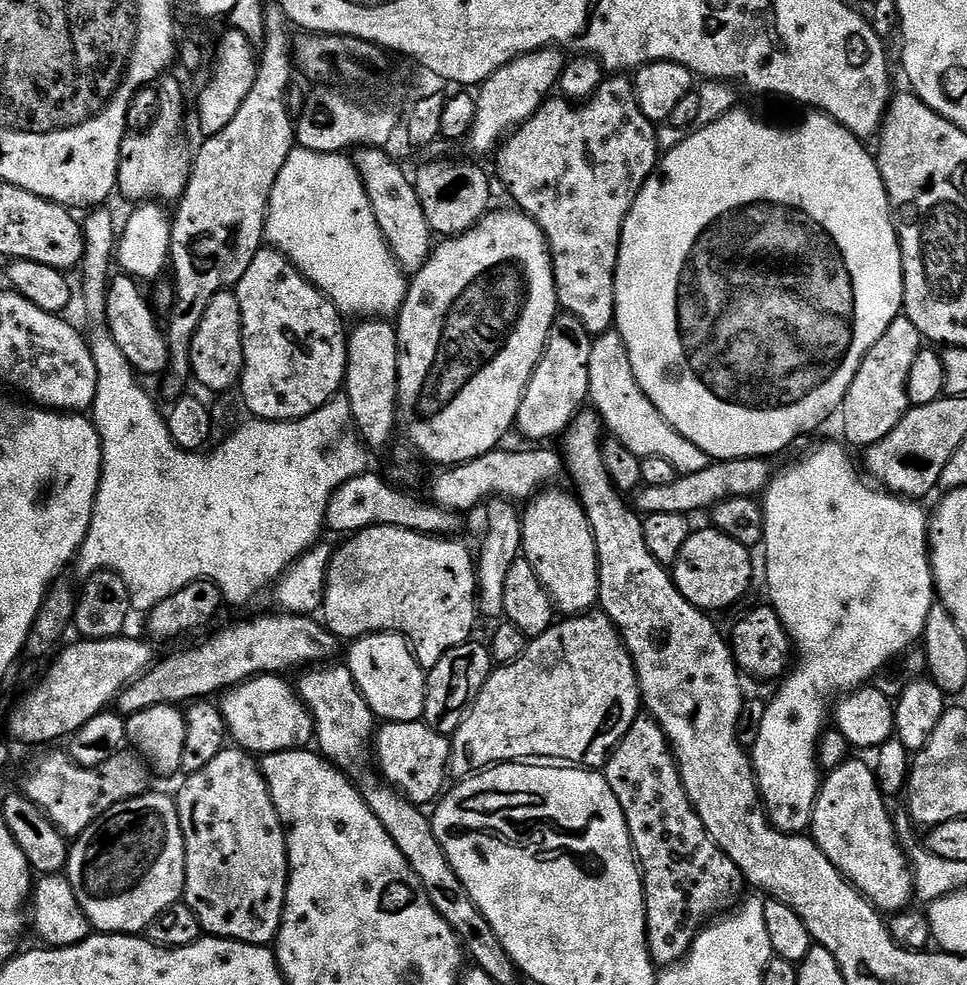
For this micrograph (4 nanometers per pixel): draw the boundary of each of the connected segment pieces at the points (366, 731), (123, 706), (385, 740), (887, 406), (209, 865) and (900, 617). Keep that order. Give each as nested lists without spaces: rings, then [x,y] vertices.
[[[340,663],[333,668],[324,667],[328,666],[313,667],[301,675],[305,676],[298,683],[298,695],[312,716],[314,744],[319,755],[327,758],[341,771],[351,772],[367,756],[369,759],[369,744],[377,731],[378,717],[372,713],[372,707],[358,690],[347,666]]]
[[[280,614],[284,616],[256,616],[253,620],[244,620],[241,624],[232,624],[221,632],[213,634],[209,640],[180,652],[177,656],[168,656],[164,661],[155,663],[152,668],[133,680],[132,683],[120,691],[120,695],[114,701],[115,711],[130,717],[135,712],[141,712],[146,708],[153,708],[159,704],[173,706],[183,705],[185,702],[200,702],[212,695],[223,694],[237,684],[243,684],[254,676],[261,674],[288,674],[291,668],[307,669],[309,666],[319,665],[332,652],[334,637],[331,632],[325,630],[315,619],[304,614]]]
[[[388,722],[375,733],[374,760],[375,756],[380,763],[381,774],[388,779],[384,780],[412,804],[431,805],[439,801],[445,791],[444,779],[446,781],[449,779],[448,760],[452,756],[452,742],[445,733],[435,732],[423,722],[414,724]]]
[[[903,314],[893,318],[890,326],[886,326],[886,332],[878,338],[878,342],[870,346],[854,374],[854,382],[850,382],[850,390],[846,390],[846,398],[838,409],[838,420],[840,416],[844,423],[843,439],[849,445],[857,444],[857,449],[860,450],[869,448],[874,442],[882,442],[882,438],[886,438],[886,434],[890,434],[890,430],[898,426],[898,422],[910,407],[910,366],[914,366],[914,358],[918,358],[921,350],[920,331],[914,326],[914,322],[910,322],[910,318]]]
[[[228,746],[225,747],[223,752],[220,752],[218,754],[218,758],[214,758],[214,762],[210,762],[210,766],[202,766],[202,770],[191,773],[191,775],[189,775],[187,779],[188,781],[186,781],[185,784],[181,786],[180,793],[175,793],[174,796],[174,799],[176,801],[176,813],[178,814],[178,818],[180,819],[180,829],[182,830],[182,834],[184,835],[184,894],[182,897],[183,903],[190,906],[190,910],[198,918],[201,929],[203,929],[203,931],[209,936],[221,936],[223,940],[241,940],[243,944],[262,944],[265,946],[271,945],[273,941],[275,941],[278,930],[280,929],[280,918],[282,916],[282,910],[284,909],[284,898],[286,896],[286,886],[288,885],[288,842],[286,839],[284,826],[280,823],[280,815],[278,814],[278,810],[274,806],[274,802],[272,801],[272,795],[270,794],[270,790],[268,789],[268,784],[266,783],[266,781],[264,781],[264,775],[260,771],[260,767],[257,764],[257,761],[253,759],[253,757],[249,755],[249,753],[245,752],[243,748],[239,746]]]
[[[843,443],[824,444],[817,452],[801,458],[797,464],[784,468],[775,473],[772,483],[762,493],[762,507],[764,510],[764,576],[768,579],[767,603],[776,611],[782,626],[786,630],[789,640],[792,642],[795,659],[800,659],[800,665],[793,667],[783,677],[780,689],[776,697],[768,704],[764,717],[760,720],[760,729],[756,732],[756,745],[750,748],[752,771],[756,777],[756,786],[760,790],[762,807],[768,820],[779,832],[789,834],[804,834],[809,831],[812,823],[812,808],[816,804],[816,795],[820,792],[822,772],[816,763],[816,746],[820,743],[820,733],[825,731],[824,711],[828,708],[828,696],[839,697],[840,688],[843,690],[855,690],[867,685],[868,680],[887,660],[895,661],[901,654],[907,653],[913,647],[912,643],[919,641],[924,634],[926,626],[926,614],[930,614],[934,603],[934,581],[932,578],[932,566],[929,553],[926,551],[926,537],[930,523],[929,513],[919,508],[917,501],[903,496],[893,496],[871,483],[864,484],[865,477],[861,469],[852,461],[849,449]]]

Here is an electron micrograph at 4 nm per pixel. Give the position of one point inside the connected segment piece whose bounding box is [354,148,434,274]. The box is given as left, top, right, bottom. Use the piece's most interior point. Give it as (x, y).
(397, 209)

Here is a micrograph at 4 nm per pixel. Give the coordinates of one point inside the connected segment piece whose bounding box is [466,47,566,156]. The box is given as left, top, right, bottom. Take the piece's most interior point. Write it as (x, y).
(513, 94)

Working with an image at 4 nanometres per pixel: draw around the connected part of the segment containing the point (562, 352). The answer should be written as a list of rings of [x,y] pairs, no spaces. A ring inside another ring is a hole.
[[[567,314],[557,315],[552,329],[548,331],[546,346],[538,366],[533,370],[530,382],[524,391],[514,425],[528,442],[548,442],[551,436],[559,437],[567,432],[576,413],[585,407],[588,400],[588,371],[593,337],[578,322]]]

